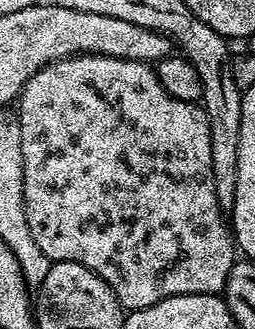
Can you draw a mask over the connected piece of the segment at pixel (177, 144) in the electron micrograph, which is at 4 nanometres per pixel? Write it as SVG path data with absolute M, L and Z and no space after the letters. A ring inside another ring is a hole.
M79 54L76 58L61 58L44 66L21 89L20 102L19 125L27 228L31 228L31 237L35 244L39 244L39 252L43 252L50 263L74 261L75 264L85 265L110 286L126 311L142 310L171 296L220 295L224 291L227 276L235 261L235 239L215 196L215 176L211 172L211 128L209 118L198 103L171 97L163 84L159 84L159 76L150 63L121 60L103 54Z

